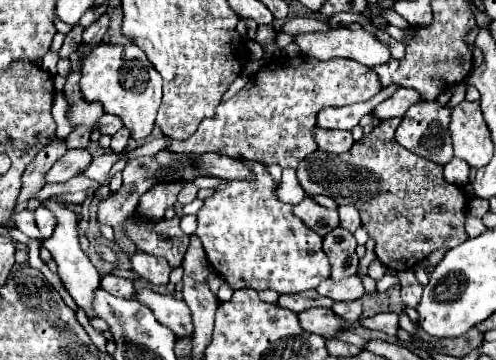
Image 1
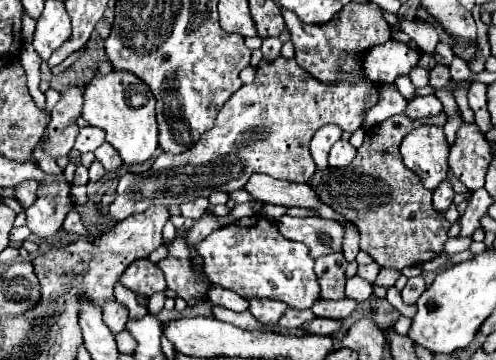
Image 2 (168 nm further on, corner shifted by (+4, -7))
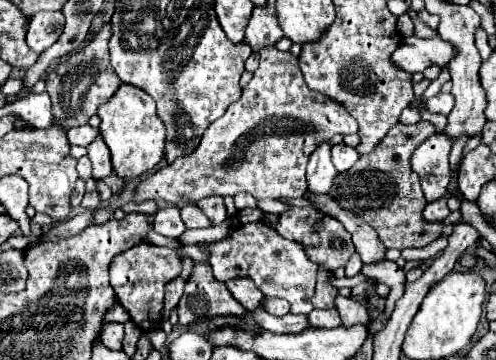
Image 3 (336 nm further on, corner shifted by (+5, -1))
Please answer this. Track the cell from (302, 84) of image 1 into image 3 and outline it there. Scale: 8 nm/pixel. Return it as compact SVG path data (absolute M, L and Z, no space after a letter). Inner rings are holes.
M265 46L259 50L261 62L259 68L253 72L251 82L243 88L243 94L237 102L233 102L225 114L209 124L205 130L199 146L177 158L175 162L159 168L145 180L141 180L133 192L133 202L145 200L165 200L171 204L189 204L199 202L207 196L225 196L225 194L239 194L249 192L255 198L301 198L307 190L305 166L309 154L317 148L317 142L329 140L335 134L353 134L357 132L357 122L349 116L347 108L315 90L311 90L297 66L297 56L291 52L281 52L275 46Z

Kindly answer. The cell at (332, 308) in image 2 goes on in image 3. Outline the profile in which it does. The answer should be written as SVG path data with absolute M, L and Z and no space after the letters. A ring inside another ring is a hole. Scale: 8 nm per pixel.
M337 308L313 310L309 314L309 322L313 328L337 328L337 326L341 326L341 318L339 318Z

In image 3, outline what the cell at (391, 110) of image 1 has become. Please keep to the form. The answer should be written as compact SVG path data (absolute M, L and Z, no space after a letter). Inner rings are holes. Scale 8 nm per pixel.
M439 92L437 96L433 96L433 98L429 98L427 102L425 102L425 106L427 106L427 110L429 112L435 112L435 114L449 114L449 110L453 108L453 96L451 94L443 94L443 92Z

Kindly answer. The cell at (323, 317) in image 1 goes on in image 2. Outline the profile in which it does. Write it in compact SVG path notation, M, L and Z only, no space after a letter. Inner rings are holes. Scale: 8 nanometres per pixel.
M286 310L286 314L282 314L282 318L278 320L278 324L282 328L298 328L304 322L314 320L316 316L312 314L312 310Z

